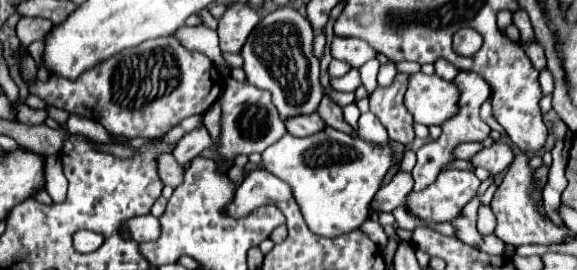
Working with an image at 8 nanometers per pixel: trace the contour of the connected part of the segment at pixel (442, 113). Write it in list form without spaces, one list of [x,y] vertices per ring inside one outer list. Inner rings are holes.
[[[424,72],[408,76],[404,104],[416,122],[440,126],[444,120],[456,114],[456,100],[458,92],[452,82],[446,82],[436,74],[428,76]]]

